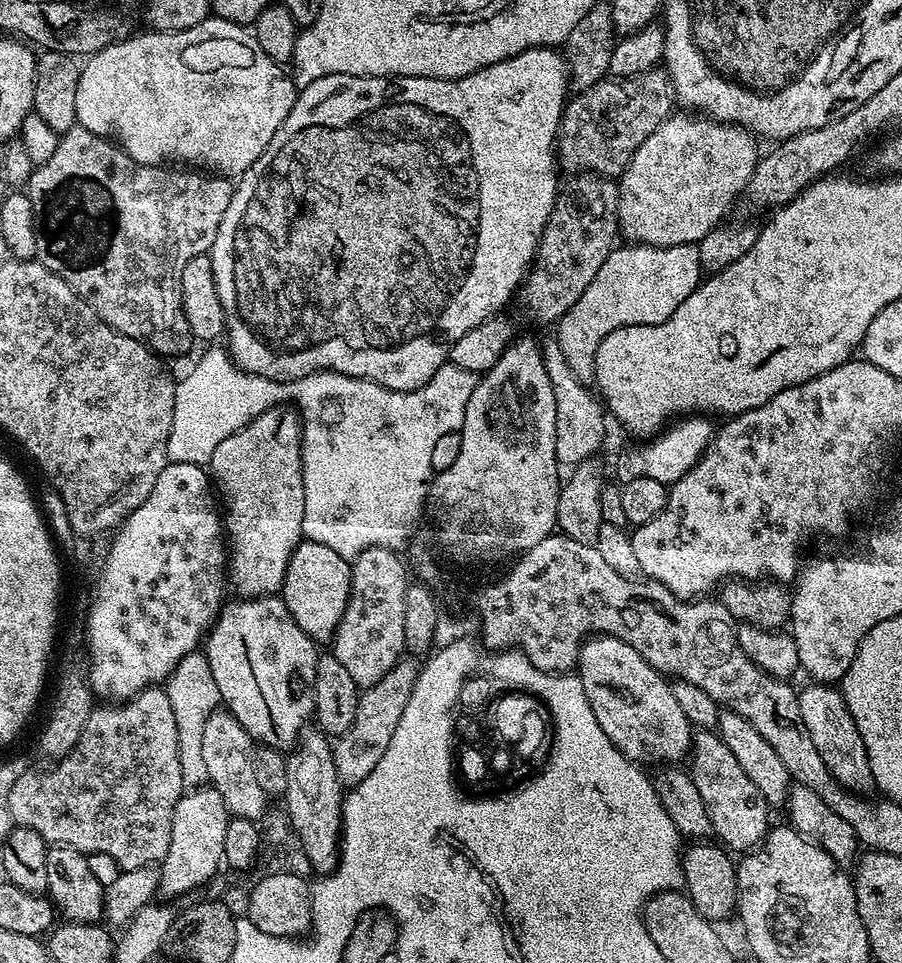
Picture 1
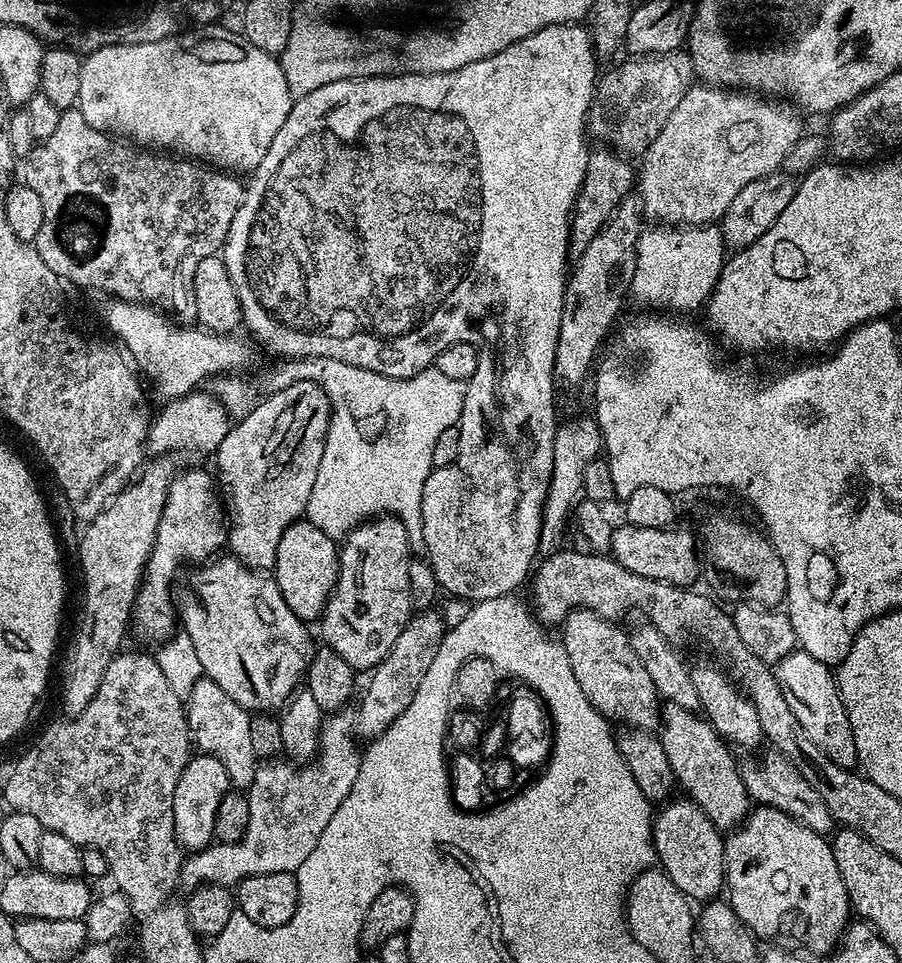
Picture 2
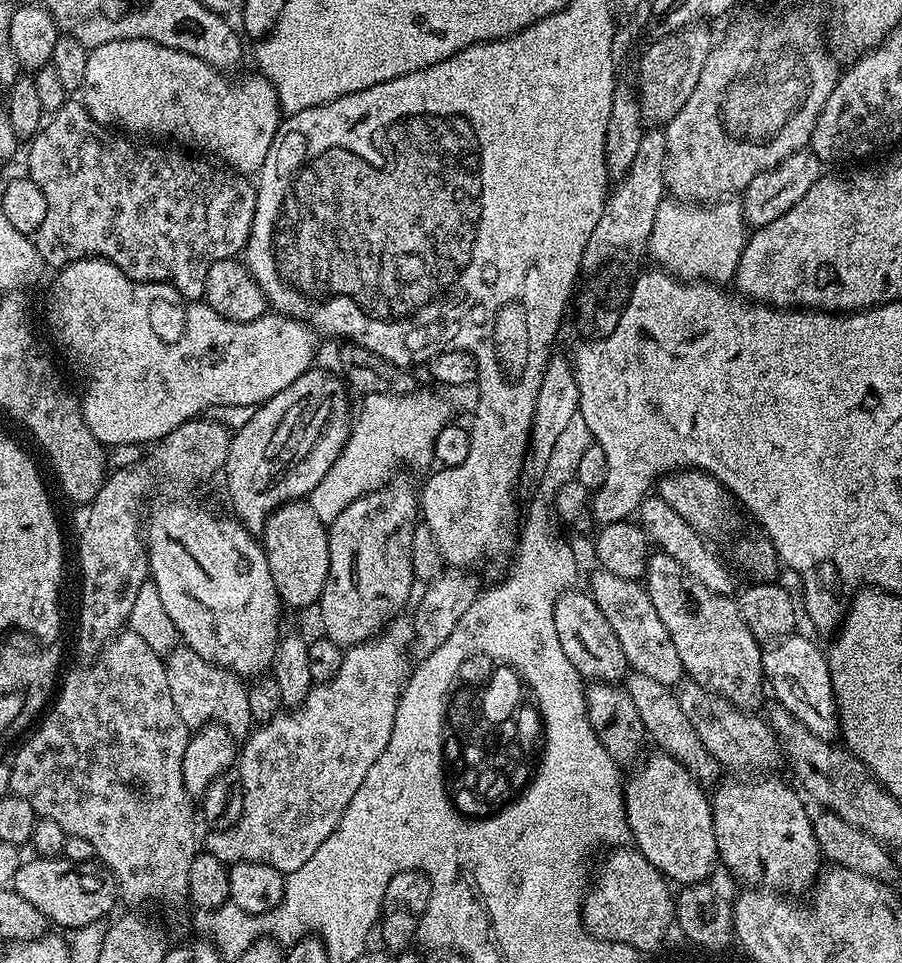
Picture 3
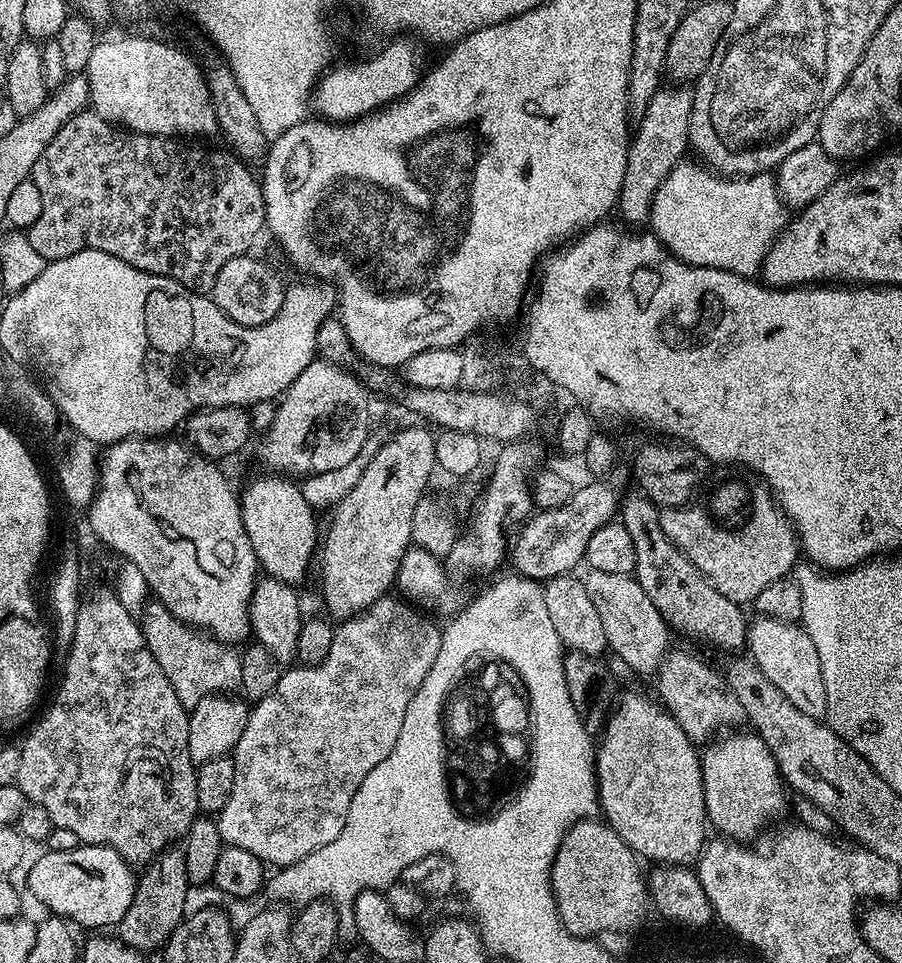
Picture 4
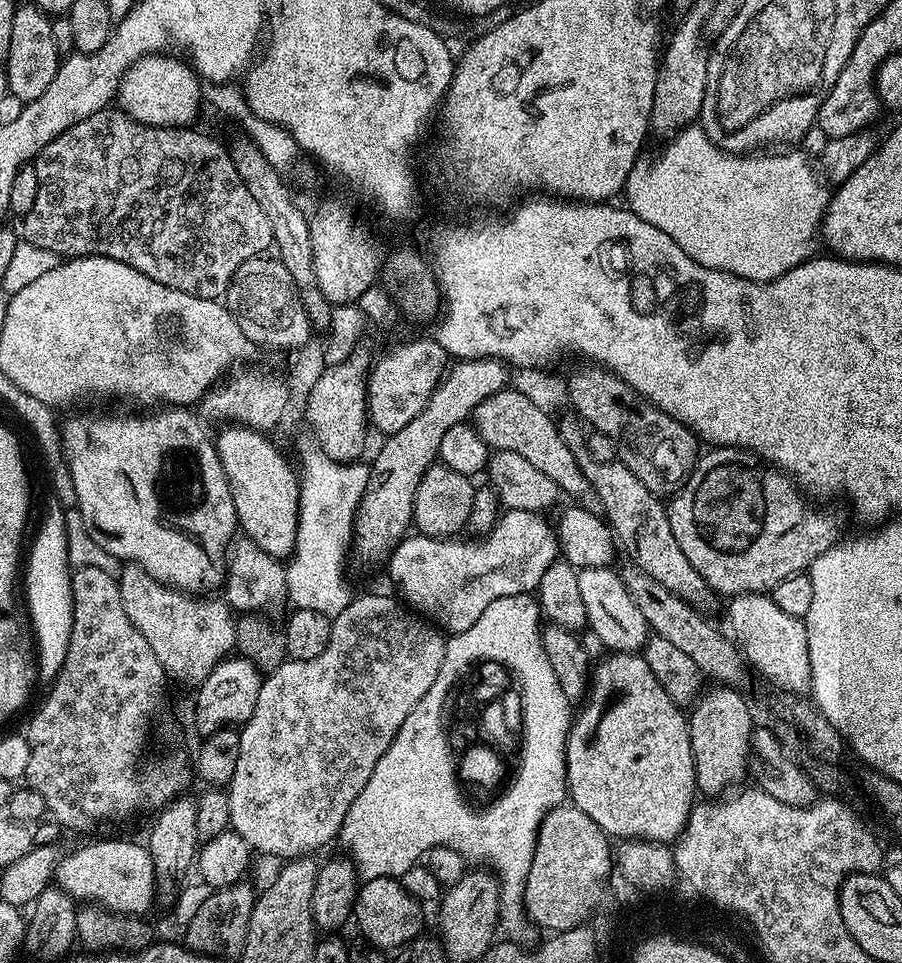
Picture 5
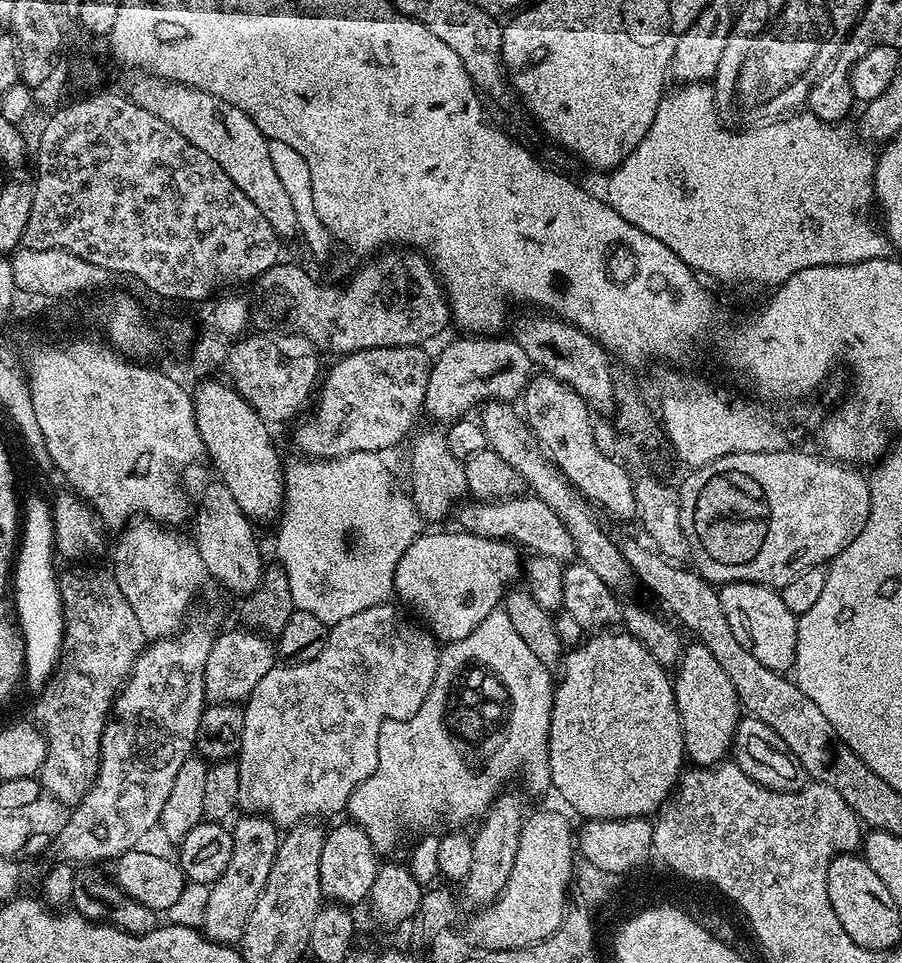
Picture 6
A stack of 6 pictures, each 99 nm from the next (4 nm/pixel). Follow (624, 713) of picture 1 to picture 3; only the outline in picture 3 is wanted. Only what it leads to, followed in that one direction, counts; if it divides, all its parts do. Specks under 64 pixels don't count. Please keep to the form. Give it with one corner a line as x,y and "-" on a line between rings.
576,590
561,591
554,606
554,630
558,630
558,642
562,642
562,651
570,658
570,666
588,682
623,681
630,669
610,622
606,622
602,610
587,591
572,591

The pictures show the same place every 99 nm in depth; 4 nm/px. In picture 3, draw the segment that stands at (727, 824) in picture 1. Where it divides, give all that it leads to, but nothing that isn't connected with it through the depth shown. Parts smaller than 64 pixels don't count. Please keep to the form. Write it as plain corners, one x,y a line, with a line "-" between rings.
629,671
628,675
624,677
622,686
628,691
630,698
634,698
634,706
638,706
638,714
642,714
642,726
647,739
651,743
653,740
659,751
682,762
682,766
686,766
686,770
690,770
692,777
701,784
715,785
722,776
721,766
712,757
710,750
706,750
706,746
702,744
702,738
698,738
698,733
694,731
694,726
690,726
690,718
686,718
686,714
682,714
682,706
678,702
676,692
662,686
662,682
657,682
647,674
638,674
634,671

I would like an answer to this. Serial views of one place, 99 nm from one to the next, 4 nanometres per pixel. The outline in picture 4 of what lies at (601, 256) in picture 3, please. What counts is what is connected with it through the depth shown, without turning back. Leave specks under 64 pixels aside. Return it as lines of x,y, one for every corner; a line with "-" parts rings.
661,86
650,98
646,114
638,118
640,129
635,129
628,146
626,178
622,178
622,190
618,201
618,213
625,225
644,226
652,215
652,199
662,186
664,179
685,159
684,151
689,151
688,123
692,113
693,89
688,86

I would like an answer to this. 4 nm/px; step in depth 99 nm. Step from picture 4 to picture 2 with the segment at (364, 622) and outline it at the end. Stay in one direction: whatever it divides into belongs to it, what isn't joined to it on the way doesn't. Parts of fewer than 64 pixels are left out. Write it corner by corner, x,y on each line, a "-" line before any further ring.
332,714
325,719
320,730
318,762
311,766
297,766
287,759
276,758
257,767
254,782
246,789
250,802
250,823
246,826
246,834
242,834
238,842
213,842
207,848
201,848
199,852
189,855
180,867
178,881
183,891
185,888
185,893
191,894
204,884
221,884
224,888
232,888
251,876
283,872
294,874
300,869
314,846
318,846
318,838
322,838
322,830
326,830
330,818
334,818
334,810
338,810
338,806
342,806
342,802
350,794
354,778
358,778
362,748
361,745
356,745
358,737
353,717
344,715
348,714

